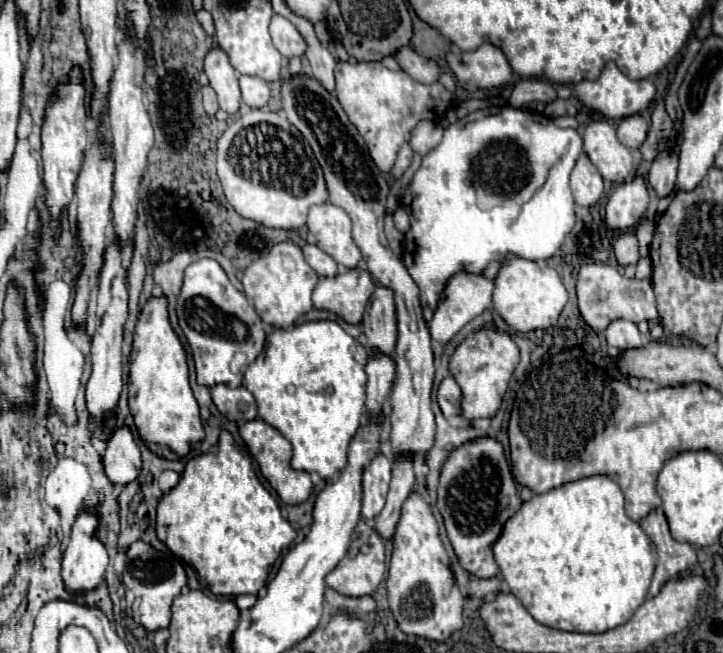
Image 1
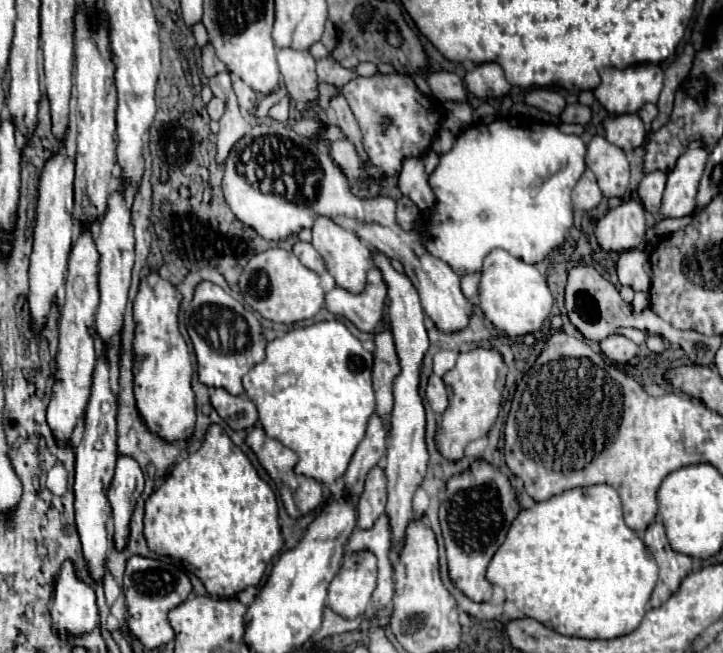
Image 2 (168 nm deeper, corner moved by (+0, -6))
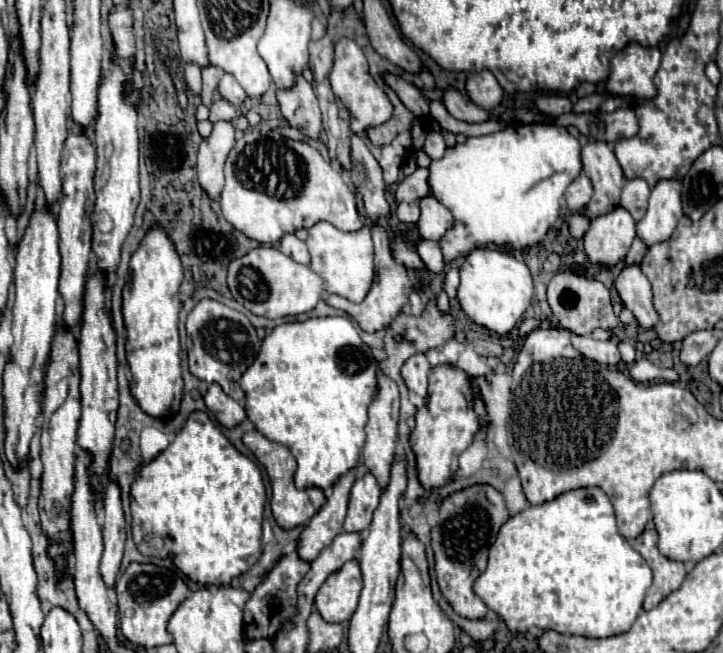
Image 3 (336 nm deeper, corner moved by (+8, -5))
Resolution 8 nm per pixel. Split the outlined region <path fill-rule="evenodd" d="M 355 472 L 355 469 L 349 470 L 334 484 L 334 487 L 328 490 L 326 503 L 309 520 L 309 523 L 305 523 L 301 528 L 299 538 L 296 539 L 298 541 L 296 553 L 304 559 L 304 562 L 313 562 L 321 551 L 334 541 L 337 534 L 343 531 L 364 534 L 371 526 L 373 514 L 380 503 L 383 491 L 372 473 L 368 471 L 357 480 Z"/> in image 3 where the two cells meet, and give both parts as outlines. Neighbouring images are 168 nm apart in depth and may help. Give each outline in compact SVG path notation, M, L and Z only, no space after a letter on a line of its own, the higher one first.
M355 469L349 470L328 490L326 503L301 528L299 538L296 539L296 553L304 562L313 562L334 541L337 534L343 533L350 489L357 479L355 472Z
M369 471L356 479L350 489L346 519L343 531L346 533L366 533L371 526L373 514L380 503L382 489Z

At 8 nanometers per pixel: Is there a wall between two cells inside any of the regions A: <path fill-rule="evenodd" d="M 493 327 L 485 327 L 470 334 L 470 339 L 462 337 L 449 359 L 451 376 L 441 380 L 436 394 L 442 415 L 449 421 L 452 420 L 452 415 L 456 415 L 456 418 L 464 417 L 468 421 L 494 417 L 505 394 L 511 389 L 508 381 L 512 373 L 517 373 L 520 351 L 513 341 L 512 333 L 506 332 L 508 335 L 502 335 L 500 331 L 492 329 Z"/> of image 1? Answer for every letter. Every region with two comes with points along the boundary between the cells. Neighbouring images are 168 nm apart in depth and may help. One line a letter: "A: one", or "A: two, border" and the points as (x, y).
A: two, border (451, 375), (461, 391), (461, 398), (459, 400), (460, 416)

